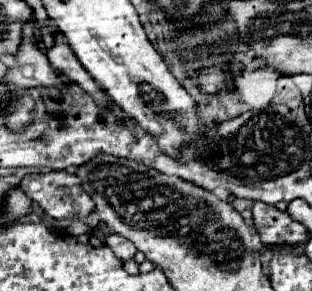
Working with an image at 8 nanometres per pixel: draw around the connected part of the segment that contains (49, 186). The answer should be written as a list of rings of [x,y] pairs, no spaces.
[[[65,170],[27,174],[19,188],[51,218],[81,220],[95,208],[91,198],[83,192],[79,178]]]

